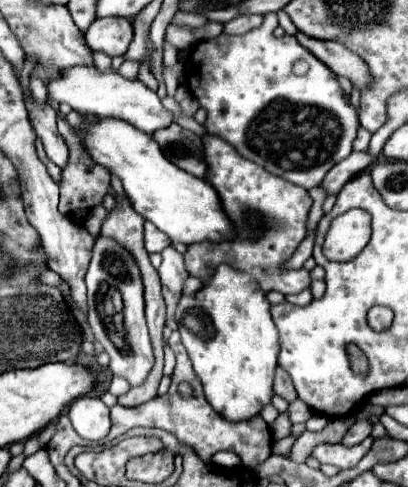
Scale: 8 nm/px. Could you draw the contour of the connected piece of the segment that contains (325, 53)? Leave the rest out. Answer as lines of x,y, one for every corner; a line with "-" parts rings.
301,32
297,34
297,40
301,42
301,46
311,50
311,54
315,54
325,66
329,66
335,74
347,76
359,92
365,90
365,86
369,86
369,82
373,82
373,78
369,78
369,66
365,66
365,62
361,62
361,58
357,58
357,54
353,54
339,42
313,40

